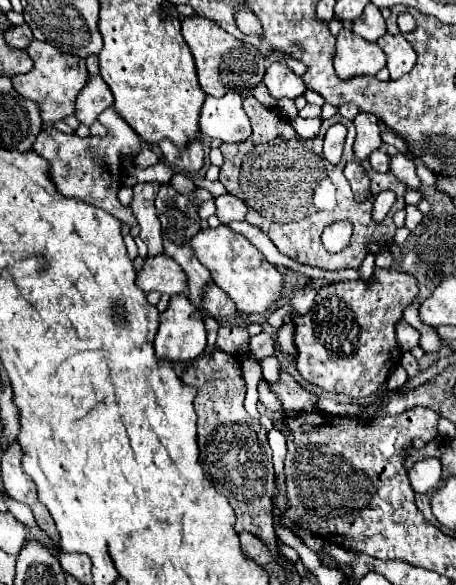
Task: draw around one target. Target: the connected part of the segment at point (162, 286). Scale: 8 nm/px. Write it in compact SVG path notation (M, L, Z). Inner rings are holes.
M164 253L144 259L144 265L136 277L136 285L144 293L160 291L168 293L170 297L188 289L188 283L184 283L184 271L180 271L180 265L176 265L174 259Z

